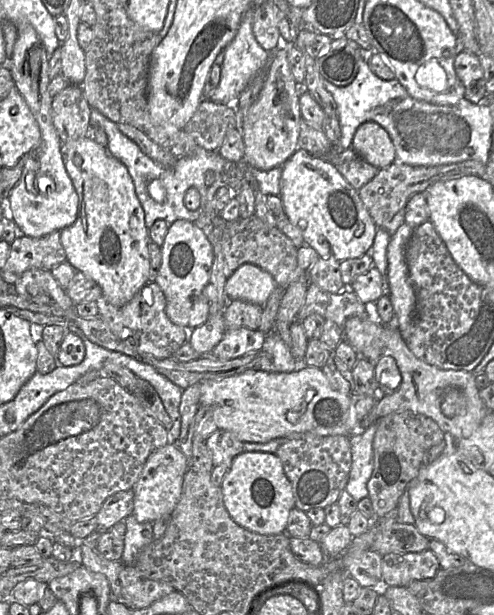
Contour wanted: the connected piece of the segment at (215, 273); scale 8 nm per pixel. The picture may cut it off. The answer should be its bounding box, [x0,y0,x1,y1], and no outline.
[204,214,308,315]

